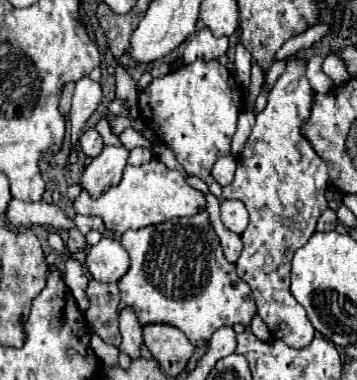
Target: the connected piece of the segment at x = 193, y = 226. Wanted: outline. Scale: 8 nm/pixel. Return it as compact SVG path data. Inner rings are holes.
M205 209L193 217L169 219L137 231L125 231L121 235L121 245L131 257L131 267L119 281L119 291L121 291L119 311L131 307L143 327L151 323L173 325L181 329L195 347L207 347L211 335L219 327L233 327L235 323L241 323L245 327L251 325L251 319L257 313L251 287L237 277L235 265L225 259L223 249L219 245L219 237L211 227L209 213Z

